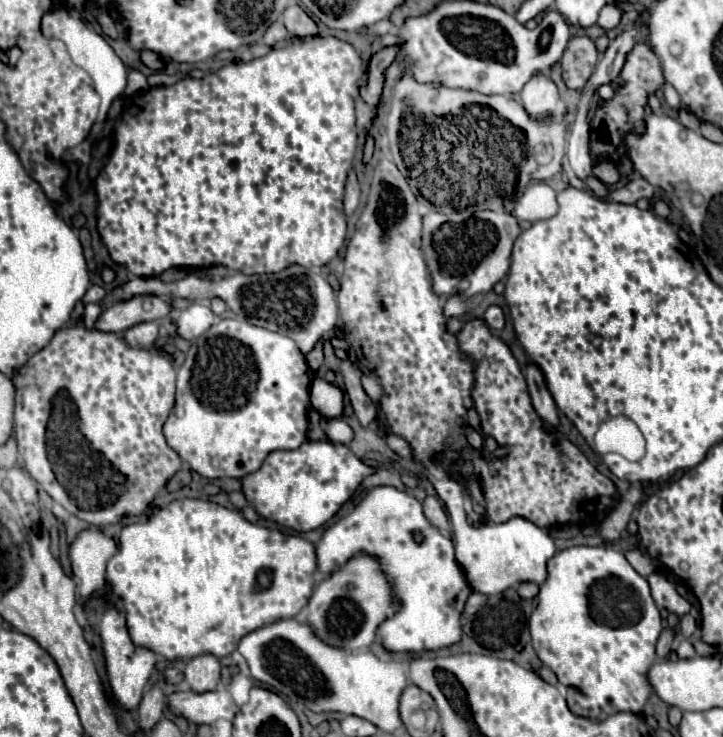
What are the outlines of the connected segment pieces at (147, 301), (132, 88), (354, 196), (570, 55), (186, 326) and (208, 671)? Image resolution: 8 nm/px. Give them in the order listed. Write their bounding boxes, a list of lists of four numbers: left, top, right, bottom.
[[96,295,170,333],[126,69,150,95],[344,169,360,215],[560,37,598,91],[174,303,216,341],[184,655,222,693]]

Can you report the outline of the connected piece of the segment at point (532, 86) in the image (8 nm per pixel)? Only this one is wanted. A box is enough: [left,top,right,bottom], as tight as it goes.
[520,73,558,119]

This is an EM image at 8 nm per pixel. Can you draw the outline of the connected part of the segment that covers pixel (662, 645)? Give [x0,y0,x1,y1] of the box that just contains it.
[656,629,674,659]

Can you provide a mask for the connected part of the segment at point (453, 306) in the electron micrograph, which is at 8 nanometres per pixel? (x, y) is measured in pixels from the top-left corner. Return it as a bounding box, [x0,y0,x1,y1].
[444,295,466,317]

